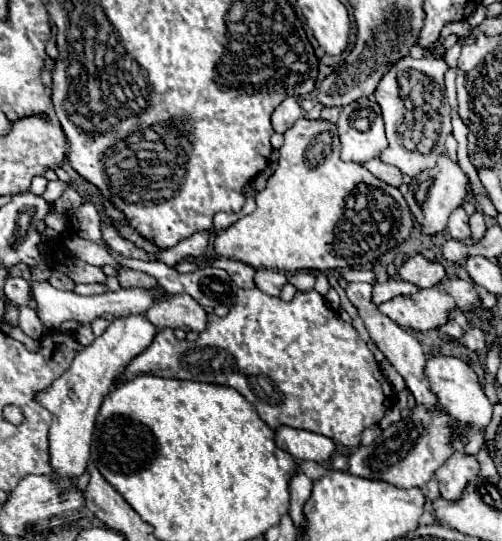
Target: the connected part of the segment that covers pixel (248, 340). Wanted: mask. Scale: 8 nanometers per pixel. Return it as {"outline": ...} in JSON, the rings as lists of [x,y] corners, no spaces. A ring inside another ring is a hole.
{"outline":[[[258,287],[238,289],[236,307],[232,307],[222,319],[208,315],[206,329],[196,341],[178,341],[172,329],[158,331],[150,347],[126,367],[122,381],[134,379],[140,373],[232,387],[256,407],[260,419],[270,429],[280,425],[306,429],[346,447],[358,447],[362,431],[380,423],[386,409],[390,409],[396,401],[394,391],[384,379],[366,341],[360,339],[354,325],[340,319],[338,313],[316,291],[296,293],[294,301],[284,303],[278,297],[264,295]]]}

